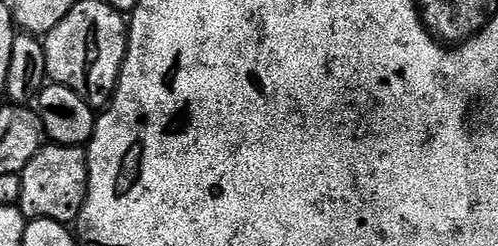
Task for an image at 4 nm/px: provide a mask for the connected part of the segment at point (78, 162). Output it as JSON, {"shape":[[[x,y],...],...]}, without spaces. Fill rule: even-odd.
{"shape":[[[43,145],[21,172],[18,206],[27,219],[47,218],[67,224],[77,223],[88,192],[86,150],[81,146]]]}

